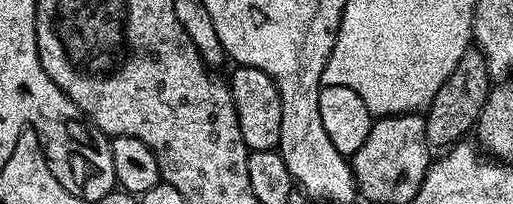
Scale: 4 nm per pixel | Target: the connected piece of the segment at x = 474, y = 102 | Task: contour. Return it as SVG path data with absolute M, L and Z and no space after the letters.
M469 45L466 53L458 57L458 65L454 65L454 73L442 81L442 89L434 93L432 102L426 108L424 124L426 137L433 148L447 149L463 140L464 135L473 130L482 113L482 105L486 105L486 97L490 90L490 80L486 69L486 57L479 47Z

